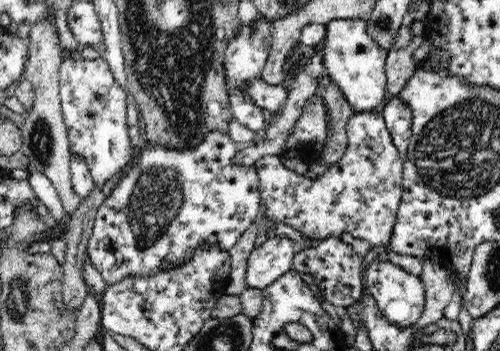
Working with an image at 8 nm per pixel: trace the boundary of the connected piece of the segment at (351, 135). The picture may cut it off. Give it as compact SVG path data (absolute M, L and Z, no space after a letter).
M381 109L358 112L349 120L346 127L348 145L344 155L316 178L298 174L287 169L278 156L262 156L253 167L258 172L259 191L261 193L261 212L270 218L273 225L283 222L305 236L311 236L317 242L327 236L340 236L349 232L354 237L364 238L372 246L385 246L391 238L391 230L401 202L403 160L397 147L391 141L391 135L384 122Z

